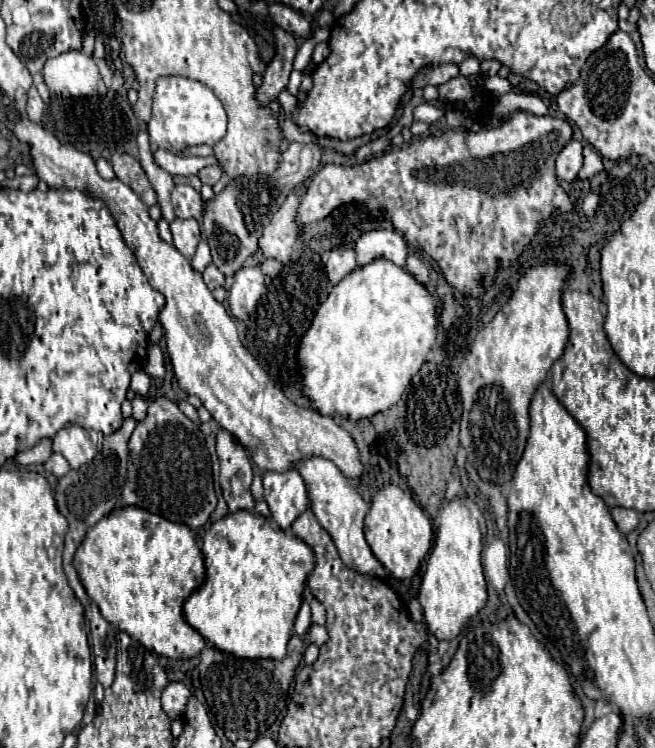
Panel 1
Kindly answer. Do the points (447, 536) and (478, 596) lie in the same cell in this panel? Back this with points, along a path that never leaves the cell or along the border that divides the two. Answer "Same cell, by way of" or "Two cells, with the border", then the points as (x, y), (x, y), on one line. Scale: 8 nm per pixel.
Same cell, by way of (444, 555), (460, 569)

